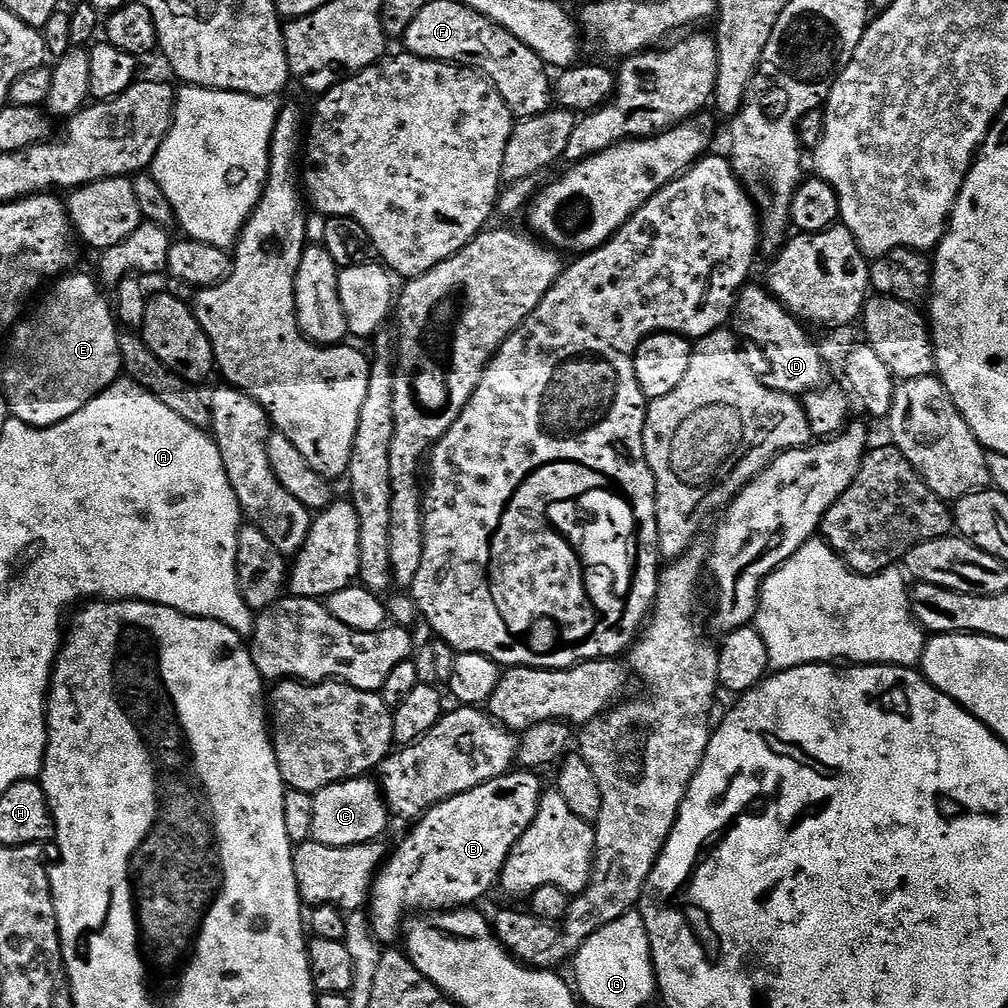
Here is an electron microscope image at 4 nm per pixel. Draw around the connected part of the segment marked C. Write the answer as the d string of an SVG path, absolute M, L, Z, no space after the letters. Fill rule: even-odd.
M357 778L355 780L343 780L337 784L326 786L313 795L314 822L312 826L312 839L322 846L358 846L359 844L371 844L381 839L380 835L388 828L390 813L387 804L384 803L382 789L375 779Z

